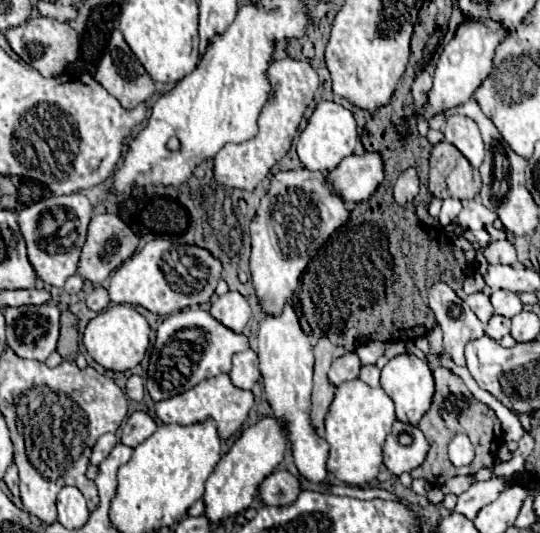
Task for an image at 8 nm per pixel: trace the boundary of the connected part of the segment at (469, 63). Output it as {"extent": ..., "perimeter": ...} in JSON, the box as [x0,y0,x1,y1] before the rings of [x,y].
{"extent":[420,19,506,121],"perimeter":[[[466,19],[458,27],[454,39],[442,49],[442,53],[438,57],[436,71],[432,77],[432,89],[428,93],[426,105],[420,111],[426,121],[430,121],[438,113],[444,113],[444,111],[458,107],[472,99],[476,85],[480,85],[480,81],[484,81],[484,77],[488,77],[488,73],[492,71],[492,53],[494,53],[496,45],[504,39],[504,35],[506,35],[506,31],[500,29],[500,25],[496,25],[494,21]]]}

